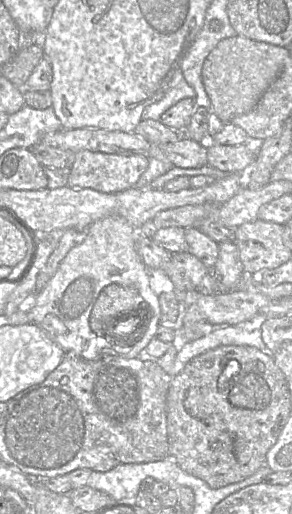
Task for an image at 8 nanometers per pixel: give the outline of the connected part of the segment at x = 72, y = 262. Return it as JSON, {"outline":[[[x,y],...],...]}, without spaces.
{"outline":[[[119,215],[95,221],[82,232],[79,242],[67,253],[45,288],[36,293],[27,305],[29,321],[45,331],[65,353],[81,356],[86,345],[96,337],[90,327],[90,314],[101,291],[112,283],[135,286],[145,302],[145,305],[136,307],[142,320],[138,322],[138,336],[134,338],[132,329],[127,334],[120,333],[122,339],[128,340],[128,344],[135,339],[136,343],[129,352],[118,356],[126,359],[138,358],[139,353],[156,337],[161,320],[161,306],[159,296],[150,286],[150,269],[135,249],[136,231],[137,229]]]}

